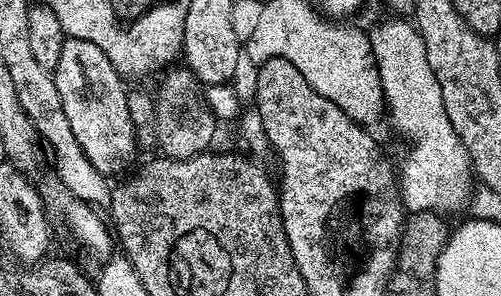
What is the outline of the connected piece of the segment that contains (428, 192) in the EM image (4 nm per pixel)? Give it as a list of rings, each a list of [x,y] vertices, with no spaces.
[[[391,17],[369,29],[367,36],[381,77],[387,117],[392,117],[393,128],[412,145],[404,167],[401,165],[398,170],[400,193],[409,211],[431,210],[433,214],[448,216],[451,210],[469,205],[474,189],[472,157],[458,132],[454,132],[450,116],[446,116],[442,88],[430,68],[430,60],[426,60],[426,44],[419,30],[407,17]]]

